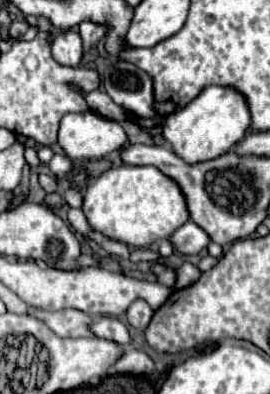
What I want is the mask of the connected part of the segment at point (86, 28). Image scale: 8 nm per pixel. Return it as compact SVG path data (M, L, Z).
M83 21L79 25L79 33L81 33L81 39L83 39L83 45L85 45L85 53L91 49L93 43L97 43L99 39L105 37L107 33L107 25L101 25L101 23L93 23L93 21Z

